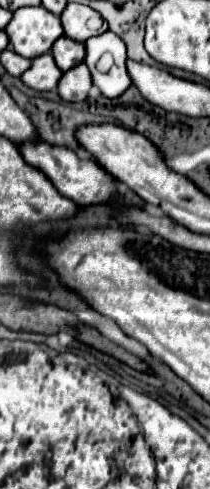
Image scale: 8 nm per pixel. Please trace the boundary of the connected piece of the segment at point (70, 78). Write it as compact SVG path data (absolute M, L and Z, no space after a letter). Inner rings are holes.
M85 64L73 66L71 70L63 72L63 78L57 84L57 92L67 102L81 102L87 98L87 92L91 88L91 74Z

